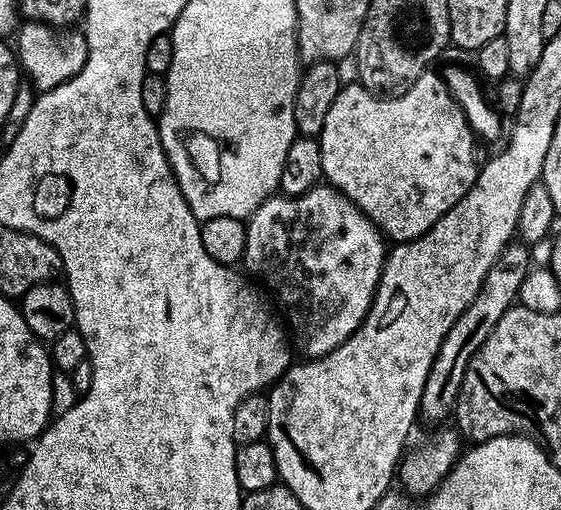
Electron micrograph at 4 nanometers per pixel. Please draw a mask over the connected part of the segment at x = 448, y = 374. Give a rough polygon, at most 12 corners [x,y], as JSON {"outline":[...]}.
{"outline":[[512,242],[433,358],[419,416],[454,413],[469,358],[516,303],[532,262]]}

